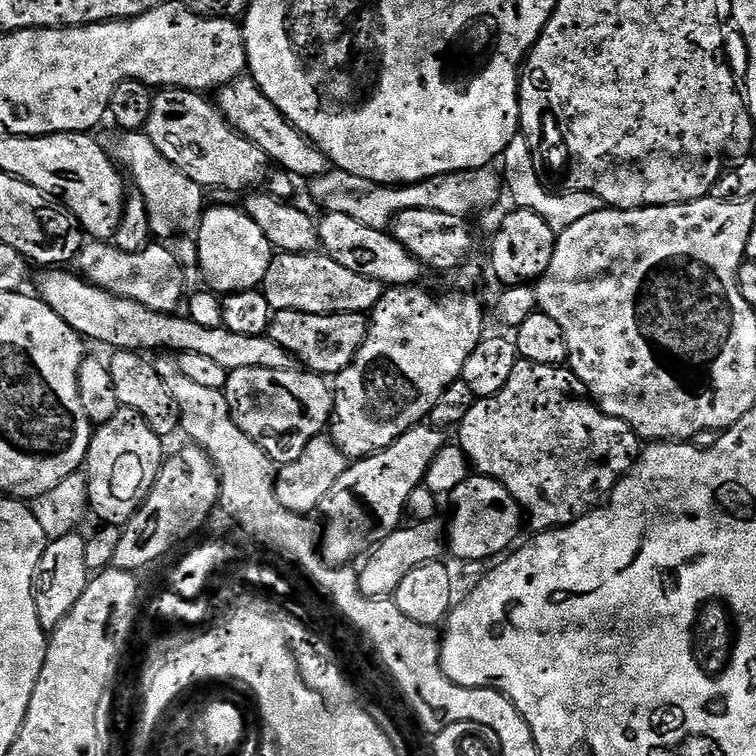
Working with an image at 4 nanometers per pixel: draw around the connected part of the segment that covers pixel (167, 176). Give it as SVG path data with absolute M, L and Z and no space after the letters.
M147 131L120 132L117 142L118 160L121 165L136 179L135 191L146 202L146 210L150 210L150 230L157 241L163 242L175 235L192 234L197 231L206 211L204 204L205 189L198 182L186 178L174 162L150 142Z

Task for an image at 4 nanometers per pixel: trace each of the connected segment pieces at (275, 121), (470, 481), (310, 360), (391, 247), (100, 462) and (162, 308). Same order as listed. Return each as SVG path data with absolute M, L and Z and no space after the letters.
M245 74L229 81L219 89L214 96L220 113L232 128L238 129L250 142L262 146L273 165L279 166L283 171L292 173L293 177L311 178L329 171L328 159L318 150L318 146L307 140L287 118L280 113L278 106L262 94L262 90L253 82L251 76Z
M469 474L466 482L462 482L462 486L451 492L451 500L452 517L447 517L446 520L446 548L458 559L464 560L463 562L491 561L507 553L517 543L516 535L520 532L522 513L520 505L512 497L510 490L502 486L502 482L489 476Z
M282 310L271 317L266 334L307 371L316 372L325 378L334 378L346 370L350 362L354 362L362 342L368 337L369 323L369 317L362 312L306 314L298 310Z
M324 212L321 217L318 220L320 245L334 262L342 262L342 266L354 270L354 274L374 278L385 286L412 286L419 281L416 279L422 271L420 261L412 257L402 242L392 237L391 231L366 226L366 222L357 222L346 214Z
M129 408L118 410L110 422L93 431L88 447L86 475L88 478L88 506L91 515L104 524L122 526L142 506L158 478L166 459L165 441L138 414Z
M88 242L77 254L74 268L92 284L155 312L175 313L186 296L184 267L160 242L153 242L137 252L124 252L112 242Z

